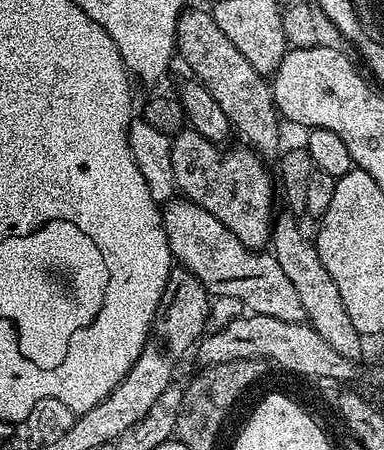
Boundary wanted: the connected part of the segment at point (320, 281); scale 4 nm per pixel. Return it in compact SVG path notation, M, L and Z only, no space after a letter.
M282 211L282 214L279 212L275 216L270 240L271 252L277 259L278 265L284 270L288 280L292 282L309 326L314 328L315 332L342 357L355 363L359 362L359 358L364 353L363 336L354 328L354 323L346 311L346 305L342 302L342 293L339 292L338 285L334 283L330 273L322 264L315 244L309 238L308 240L304 238L295 219L297 218L288 211Z

